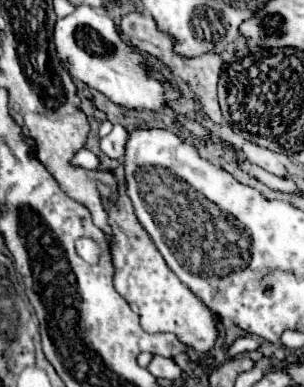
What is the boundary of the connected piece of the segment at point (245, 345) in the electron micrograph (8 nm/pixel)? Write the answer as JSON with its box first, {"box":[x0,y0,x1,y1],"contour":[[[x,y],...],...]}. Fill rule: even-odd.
{"box":[228,335,262,357],"contour":[[[248,335],[248,337],[240,337],[240,339],[236,339],[236,341],[234,341],[234,345],[228,349],[228,353],[234,357],[236,353],[254,351],[254,349],[258,349],[260,345],[262,345],[262,341],[260,341],[260,339],[254,339],[252,335]]]}

